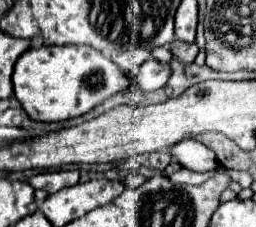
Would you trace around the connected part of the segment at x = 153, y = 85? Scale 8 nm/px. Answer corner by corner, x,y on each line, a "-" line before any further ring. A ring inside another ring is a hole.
146,60
140,66
136,84
142,92
152,92
152,90
162,88
168,82
168,74
170,74
170,70
166,66
162,66
158,60

